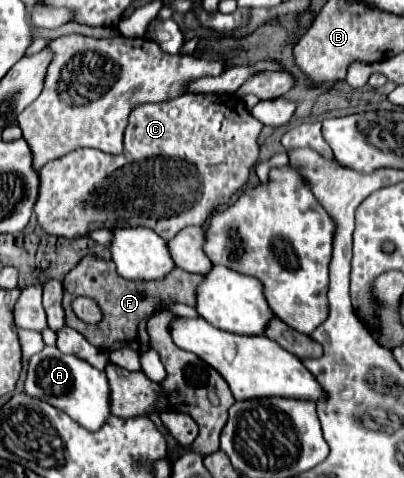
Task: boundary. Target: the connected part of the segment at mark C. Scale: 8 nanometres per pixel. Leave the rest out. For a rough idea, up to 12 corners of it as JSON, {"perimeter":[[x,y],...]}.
{"perimeter":[[235,95],[139,105],[41,169],[45,233],[203,225],[249,181]]}

